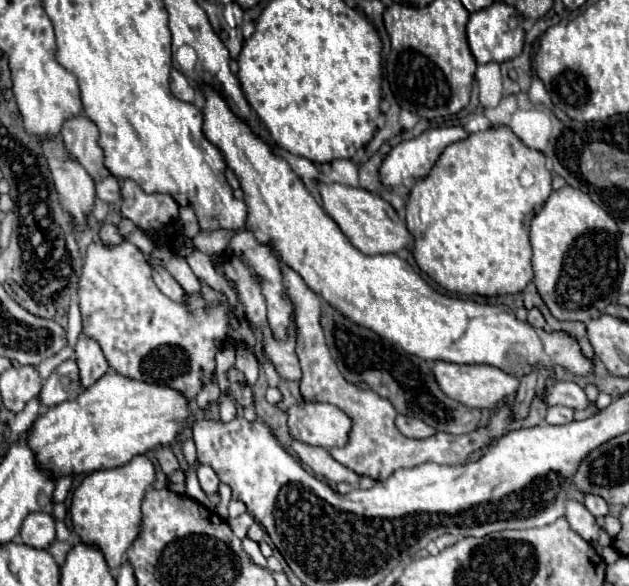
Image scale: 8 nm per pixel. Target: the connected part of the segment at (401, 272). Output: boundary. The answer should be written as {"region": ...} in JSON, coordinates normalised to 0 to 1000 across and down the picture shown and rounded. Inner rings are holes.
{"region":[[[328,164],[324,232],[353,256],[362,287],[378,300],[394,352],[391,382],[404,403],[413,413],[432,416],[448,447],[471,461],[506,505],[531,519],[550,543],[680,618],[776,621],[820,645],[843,638],[849,625],[871,635],[893,628],[909,642],[935,642],[944,635],[944,618],[925,604],[909,570],[849,560],[824,546],[804,519],[763,519],[706,505],[630,433],[576,433],[556,416],[537,382],[518,369],[461,280],[439,259],[429,259],[423,239],[404,239],[397,218],[378,212],[347,164]]]}

